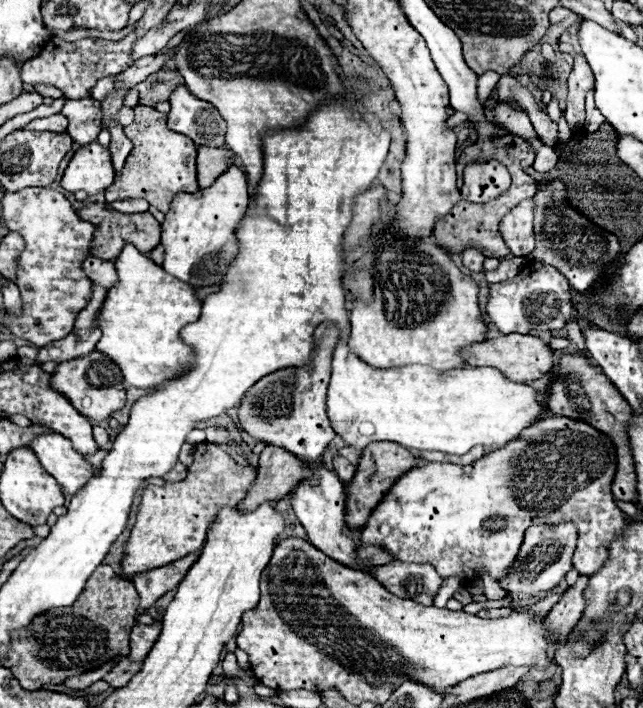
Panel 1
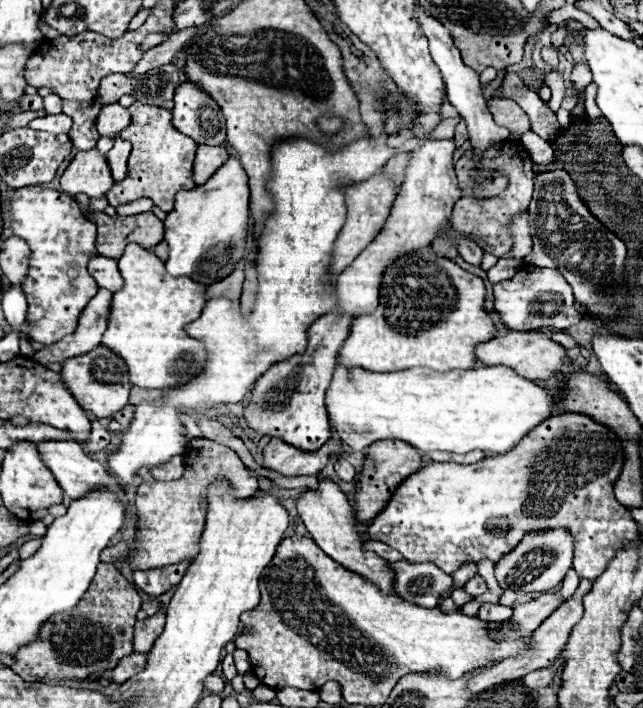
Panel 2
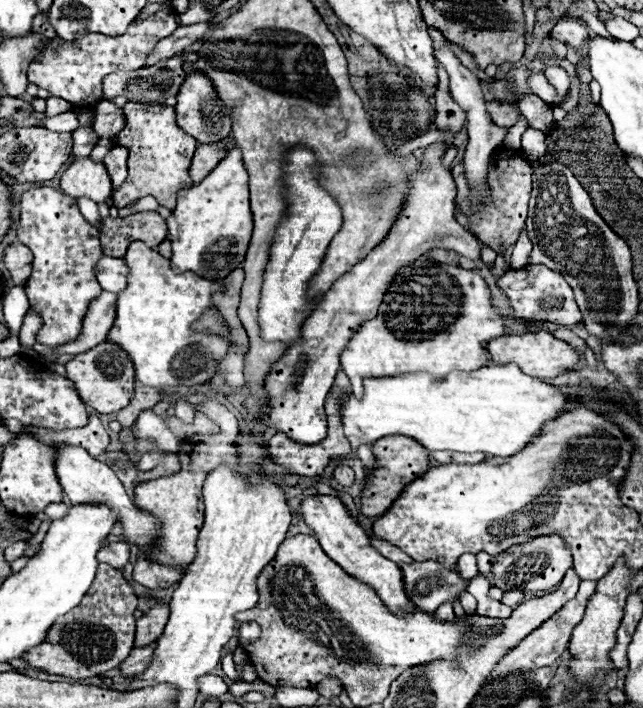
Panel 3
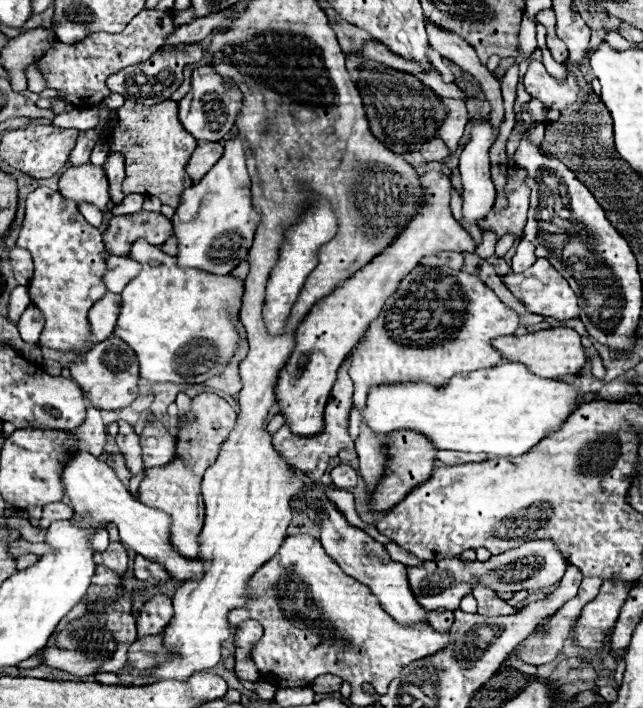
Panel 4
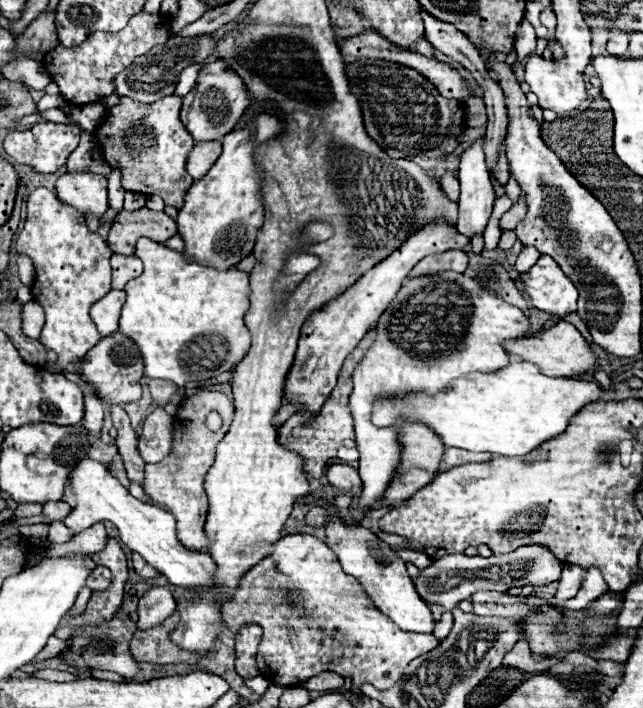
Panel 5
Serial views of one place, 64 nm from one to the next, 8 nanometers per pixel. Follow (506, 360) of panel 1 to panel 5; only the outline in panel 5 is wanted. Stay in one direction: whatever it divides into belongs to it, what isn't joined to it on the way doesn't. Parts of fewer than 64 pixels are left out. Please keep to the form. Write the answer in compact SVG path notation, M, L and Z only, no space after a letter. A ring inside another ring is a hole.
M570 322L554 324L552 328L540 332L538 336L522 336L522 338L516 338L516 340L506 340L504 350L510 356L518 356L524 362L536 364L544 376L554 376L554 378L580 376L588 368L594 370L594 368L600 366L600 362L598 362L596 354L592 352L590 344L582 338L582 334Z

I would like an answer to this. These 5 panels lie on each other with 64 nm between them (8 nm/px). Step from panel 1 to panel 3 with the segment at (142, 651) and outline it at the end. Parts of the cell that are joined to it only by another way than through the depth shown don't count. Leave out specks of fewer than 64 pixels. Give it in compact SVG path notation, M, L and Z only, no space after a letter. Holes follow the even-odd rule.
M156 604L150 608L142 618L136 620L136 646L144 648L144 644L152 644L162 632L168 622L170 610L168 604Z

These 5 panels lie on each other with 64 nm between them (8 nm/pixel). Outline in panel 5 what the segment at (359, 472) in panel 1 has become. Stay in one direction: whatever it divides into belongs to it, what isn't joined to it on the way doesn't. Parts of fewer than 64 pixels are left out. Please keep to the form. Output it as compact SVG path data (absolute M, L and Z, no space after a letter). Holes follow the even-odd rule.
M406 424L400 428L400 446L404 448L404 456L400 456L400 468L396 468L396 476L392 476L392 484L388 484L386 494L378 500L378 506L398 506L408 500L420 488L424 488L438 474L438 466L442 462L444 444L440 438L424 424Z

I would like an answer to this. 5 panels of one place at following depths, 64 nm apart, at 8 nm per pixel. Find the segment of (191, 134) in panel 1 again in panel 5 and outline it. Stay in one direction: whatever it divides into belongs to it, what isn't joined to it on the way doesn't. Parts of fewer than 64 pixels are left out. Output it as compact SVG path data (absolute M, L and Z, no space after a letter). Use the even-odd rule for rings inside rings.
M216 60L212 64L204 64L204 68L198 72L196 86L182 98L180 120L184 122L186 130L194 136L196 142L222 140L228 132L234 130L246 108L248 108L248 92L244 90L242 78L226 70L224 60Z

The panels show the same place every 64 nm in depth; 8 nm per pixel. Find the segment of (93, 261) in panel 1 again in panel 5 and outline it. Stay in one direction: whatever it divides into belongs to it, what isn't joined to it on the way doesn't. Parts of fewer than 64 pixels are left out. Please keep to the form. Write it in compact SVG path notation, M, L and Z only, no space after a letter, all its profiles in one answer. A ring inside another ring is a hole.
M112 254L112 290L122 290L128 280L142 274L142 260L136 256L124 256L124 254Z

